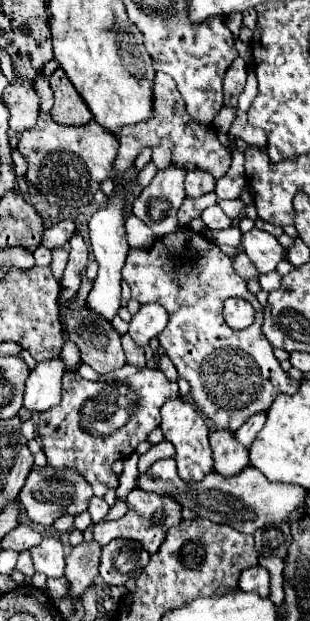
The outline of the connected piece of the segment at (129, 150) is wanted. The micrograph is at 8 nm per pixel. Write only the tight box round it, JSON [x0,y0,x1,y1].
[114,72,230,178]

